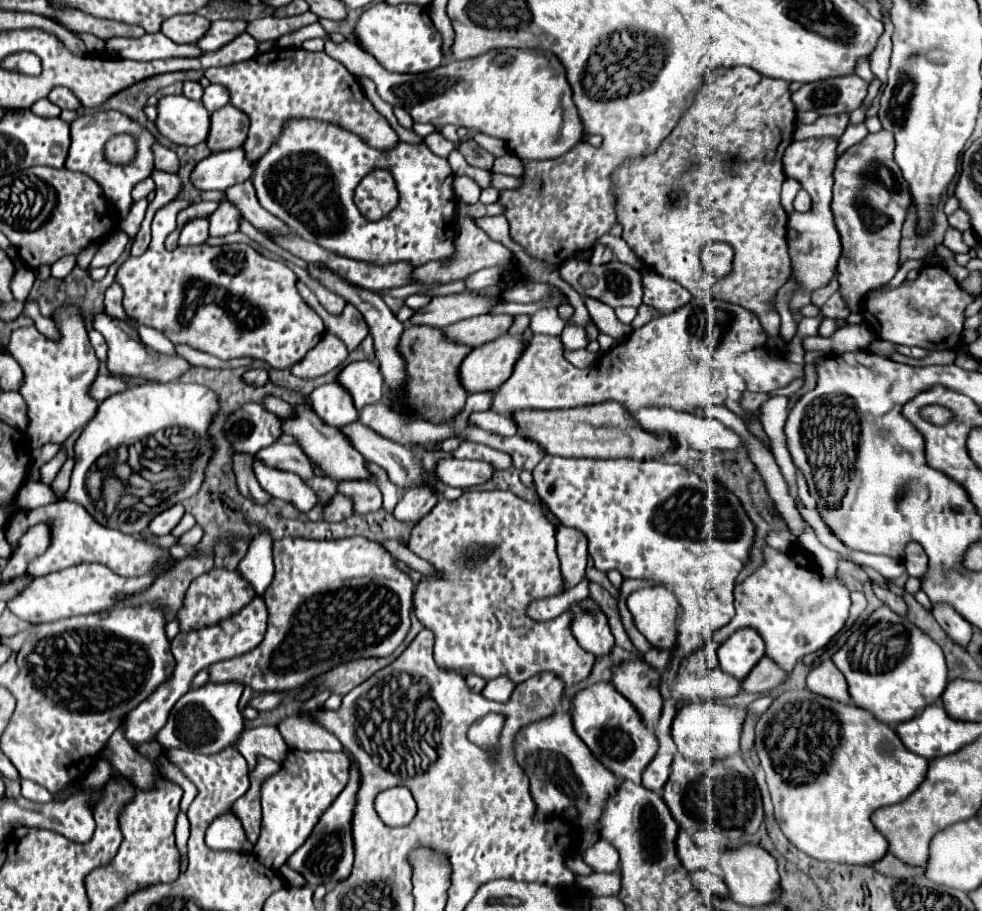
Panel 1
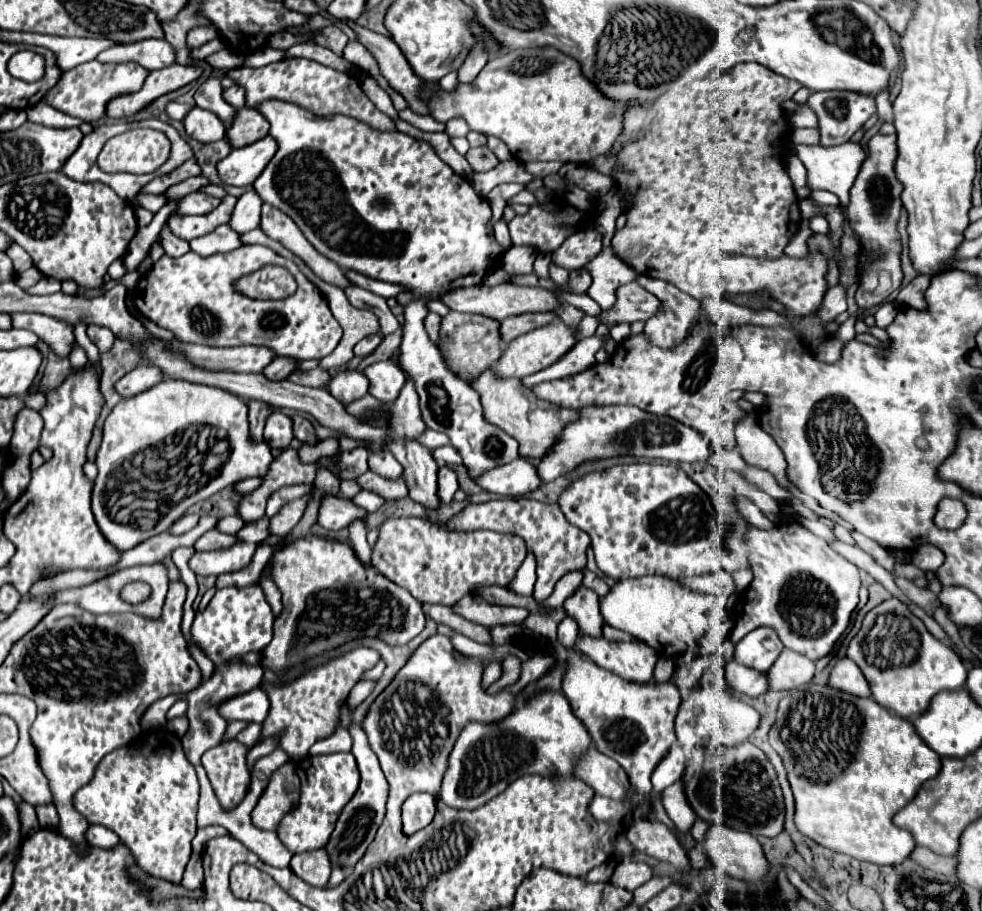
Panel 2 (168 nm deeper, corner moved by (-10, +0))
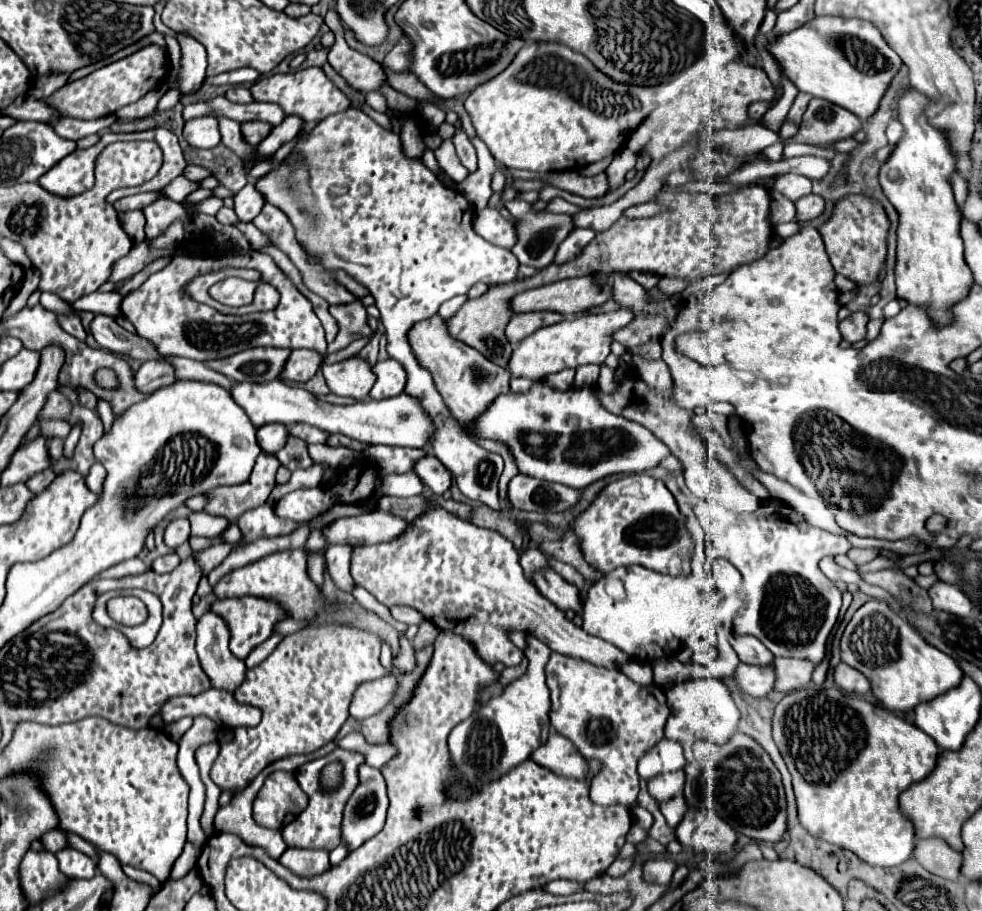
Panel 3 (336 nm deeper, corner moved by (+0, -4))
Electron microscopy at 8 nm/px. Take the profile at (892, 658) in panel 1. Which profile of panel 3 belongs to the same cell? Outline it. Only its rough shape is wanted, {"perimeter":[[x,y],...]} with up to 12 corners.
{"perimeter":[[880,600],[842,634],[846,664],[892,712],[958,686],[954,658]]}

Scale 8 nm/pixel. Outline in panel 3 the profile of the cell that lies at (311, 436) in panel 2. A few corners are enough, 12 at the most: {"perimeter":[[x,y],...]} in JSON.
{"perimeter":[[290,436],[276,454],[290,472],[312,466],[304,440]]}

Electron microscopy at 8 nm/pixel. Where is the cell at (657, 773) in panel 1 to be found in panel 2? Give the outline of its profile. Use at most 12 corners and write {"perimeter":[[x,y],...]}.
{"perimeter":[[678,744],[662,758],[652,774],[654,792],[678,782],[686,768]]}

